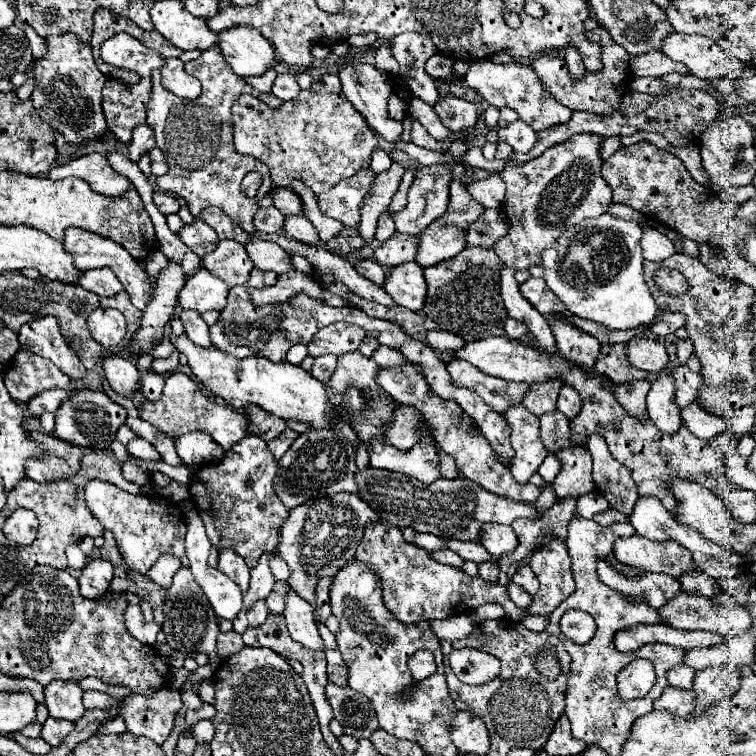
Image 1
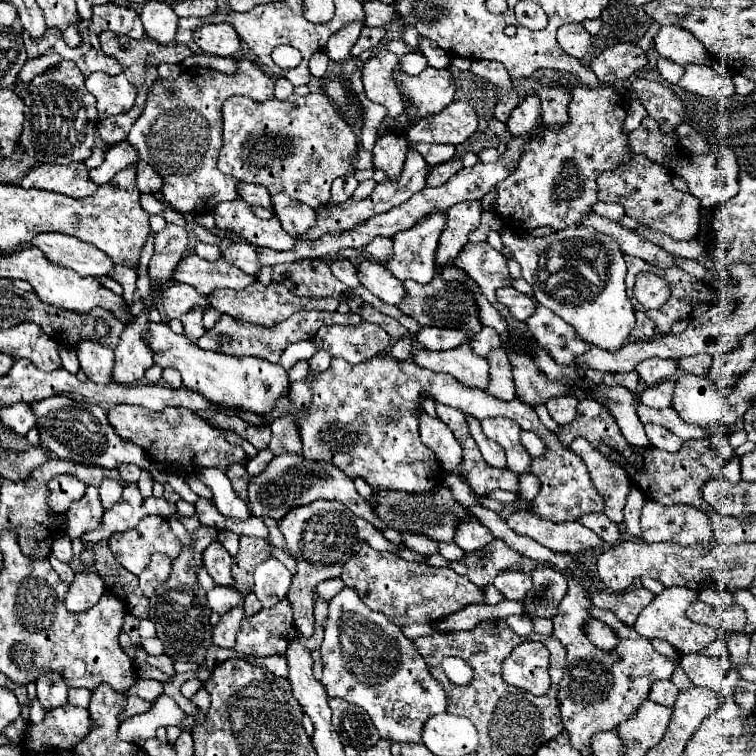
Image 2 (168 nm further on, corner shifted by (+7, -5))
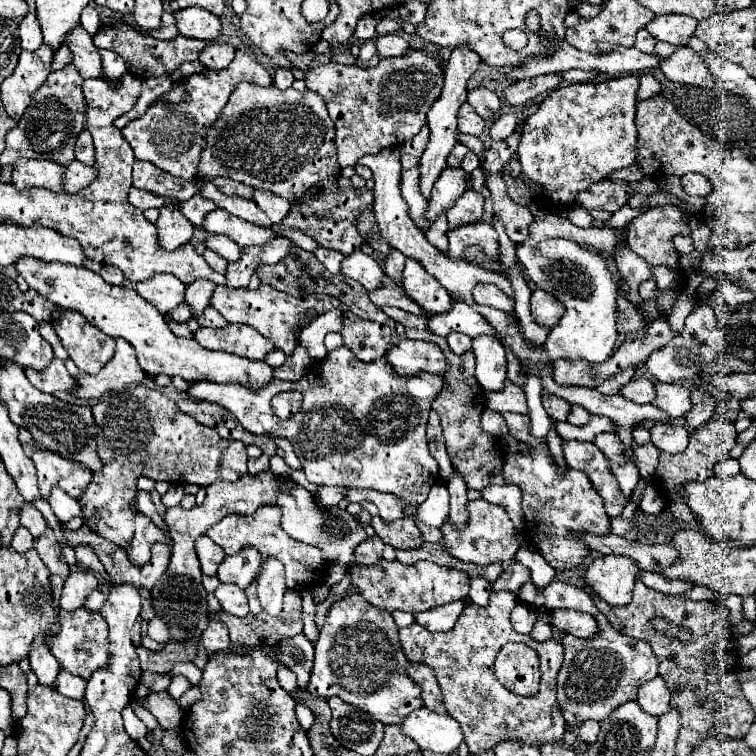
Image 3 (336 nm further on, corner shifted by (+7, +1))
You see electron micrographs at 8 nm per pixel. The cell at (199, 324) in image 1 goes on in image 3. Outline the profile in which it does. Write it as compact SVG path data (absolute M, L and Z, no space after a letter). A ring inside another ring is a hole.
M197 279L195 283L187 285L185 289L185 303L189 303L189 307L193 309L193 317L201 317L201 313L209 307L209 299L213 295L215 283L207 281L207 279Z

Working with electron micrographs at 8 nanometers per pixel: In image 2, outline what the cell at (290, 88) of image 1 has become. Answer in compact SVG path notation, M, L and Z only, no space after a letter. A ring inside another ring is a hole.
M279 77L279 79L275 81L275 97L283 101L283 99L287 99L291 93L293 93L293 85L291 85L285 77Z

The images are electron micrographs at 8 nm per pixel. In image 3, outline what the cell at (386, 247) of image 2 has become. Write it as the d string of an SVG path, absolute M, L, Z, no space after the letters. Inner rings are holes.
M391 249L385 257L385 273L395 279L397 283L401 283L401 271L403 271L403 265L405 265L405 257L401 257L401 251L397 249Z

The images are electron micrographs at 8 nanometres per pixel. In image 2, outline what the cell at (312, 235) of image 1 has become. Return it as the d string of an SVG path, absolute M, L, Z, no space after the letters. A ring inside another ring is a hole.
M243 199L219 203L211 211L211 215L215 219L217 229L233 233L233 235L241 235L255 247L269 247L275 251L293 249L295 239L291 235L285 235L285 231L281 231L281 223L277 223L275 217L267 221L257 219L253 215L251 206L247 205Z

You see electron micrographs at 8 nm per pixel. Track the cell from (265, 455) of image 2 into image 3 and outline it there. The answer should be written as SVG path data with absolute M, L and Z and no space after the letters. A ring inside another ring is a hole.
M261 455L257 459L249 459L249 473L251 475L257 475L257 473L263 473L269 469L269 457Z

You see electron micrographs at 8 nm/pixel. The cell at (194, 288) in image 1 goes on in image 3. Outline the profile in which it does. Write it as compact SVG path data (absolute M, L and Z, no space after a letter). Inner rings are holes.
M155 275L149 281L135 283L135 291L153 303L159 313L169 313L183 303L185 283L173 275Z

